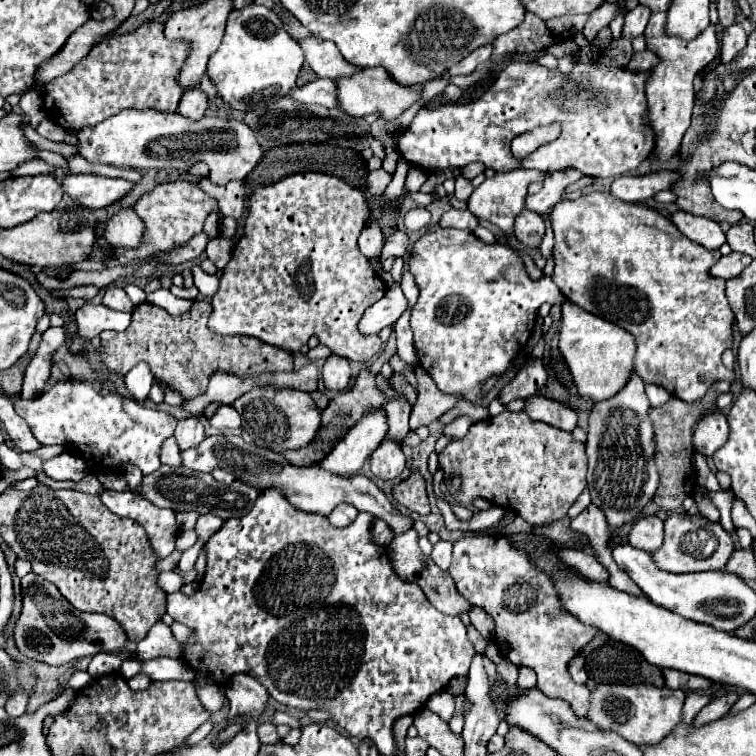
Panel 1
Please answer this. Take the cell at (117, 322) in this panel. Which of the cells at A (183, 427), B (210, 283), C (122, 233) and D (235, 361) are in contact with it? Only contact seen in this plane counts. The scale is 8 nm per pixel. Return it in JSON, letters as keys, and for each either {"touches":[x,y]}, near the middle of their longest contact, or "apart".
{"A":"apart","B":"apart","C":"apart","D":{"touches":[118,331]}}

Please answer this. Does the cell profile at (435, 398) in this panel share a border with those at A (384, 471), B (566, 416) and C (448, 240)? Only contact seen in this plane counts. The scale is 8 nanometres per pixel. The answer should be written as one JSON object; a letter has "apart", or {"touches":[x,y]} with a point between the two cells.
{"A":"apart","B":"apart","C":{"touches":[436,384]}}

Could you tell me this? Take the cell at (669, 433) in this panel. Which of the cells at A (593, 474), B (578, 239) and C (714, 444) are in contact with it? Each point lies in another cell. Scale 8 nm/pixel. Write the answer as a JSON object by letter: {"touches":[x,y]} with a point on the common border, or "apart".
{"A":{"touches":[654,452]},"B":{"touches":[703,395]},"C":{"touches":[695,424]}}

